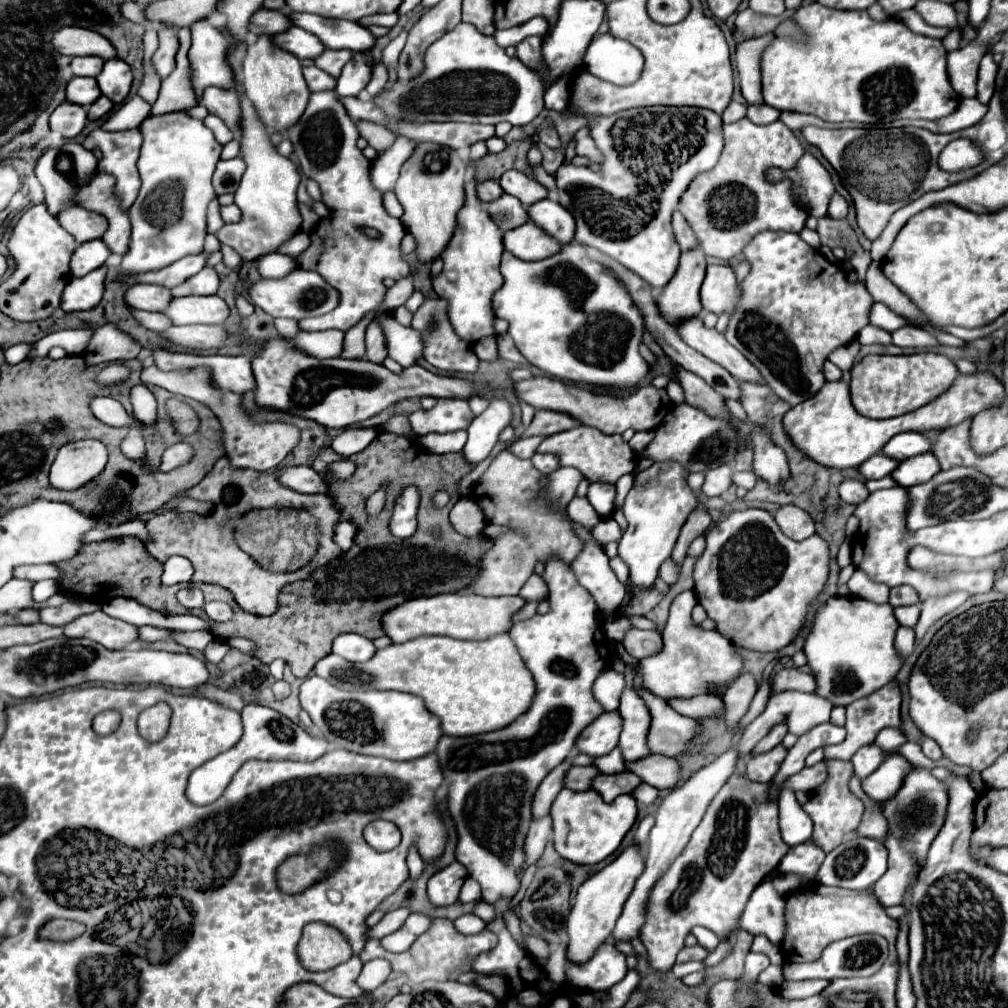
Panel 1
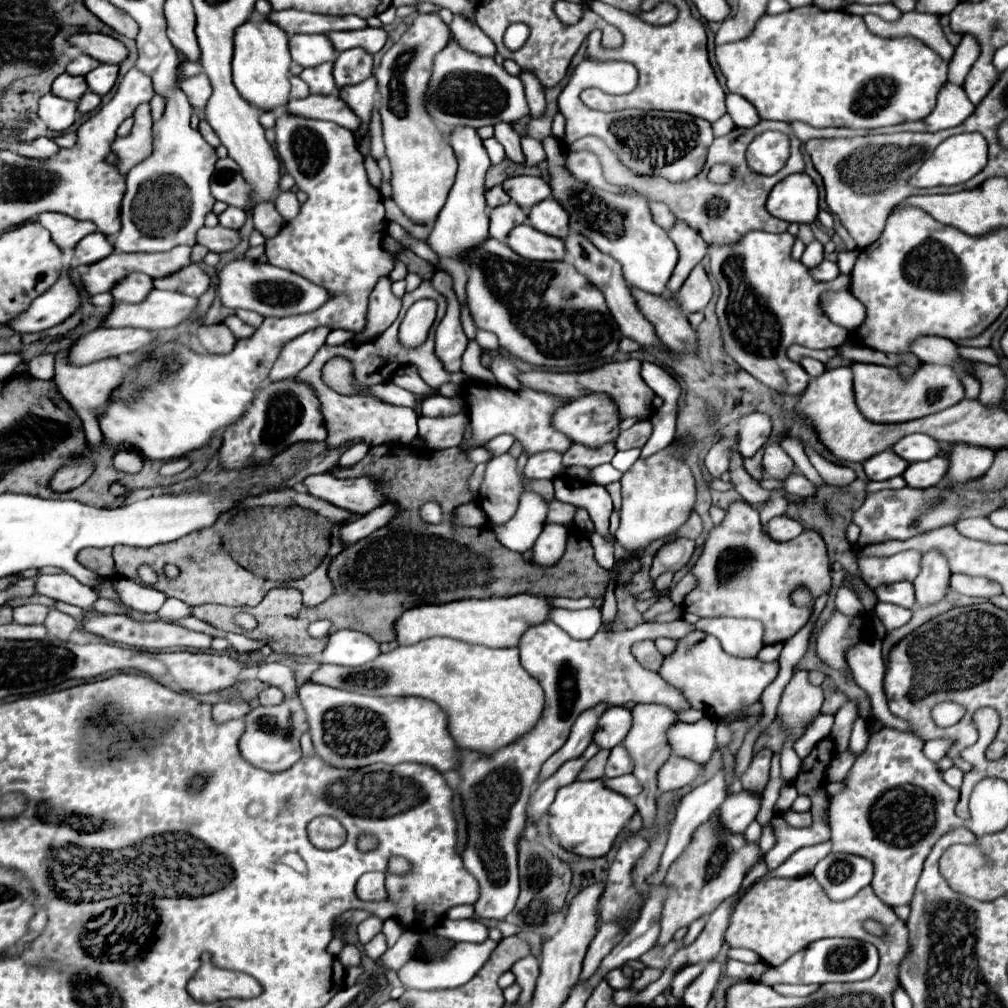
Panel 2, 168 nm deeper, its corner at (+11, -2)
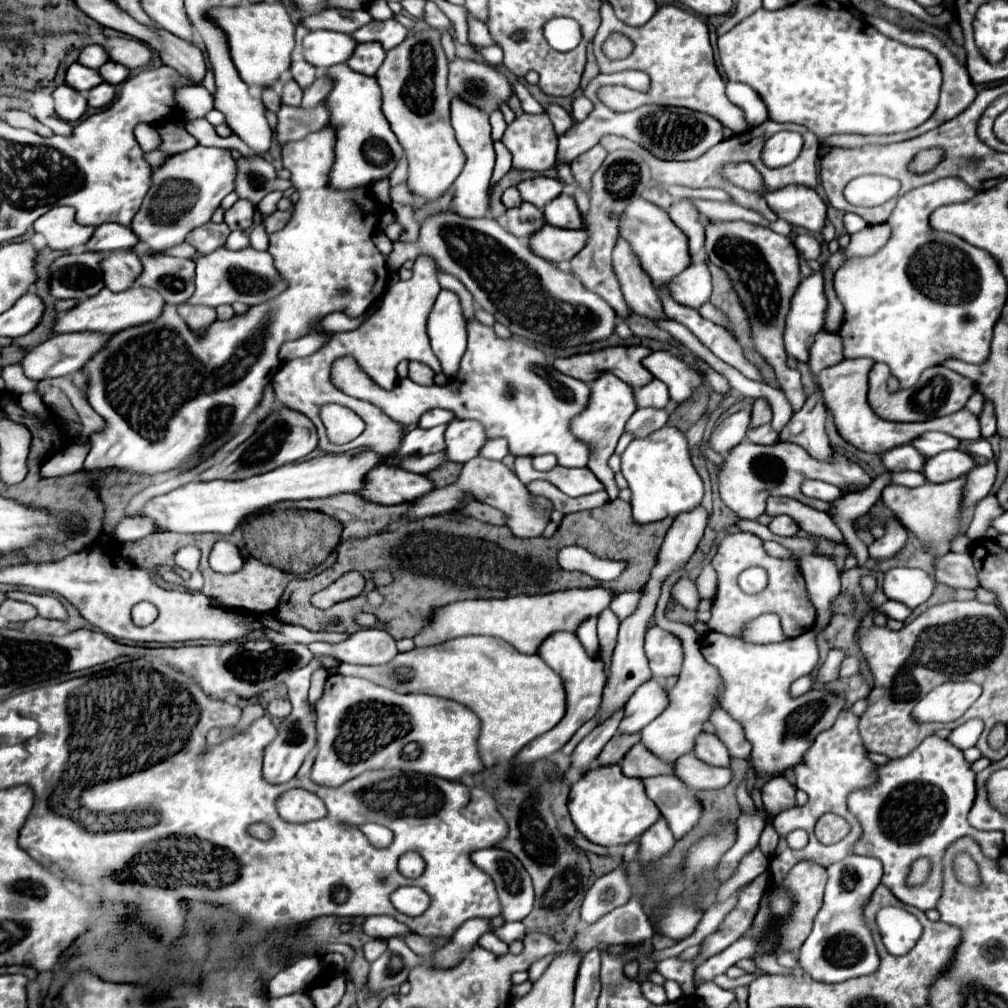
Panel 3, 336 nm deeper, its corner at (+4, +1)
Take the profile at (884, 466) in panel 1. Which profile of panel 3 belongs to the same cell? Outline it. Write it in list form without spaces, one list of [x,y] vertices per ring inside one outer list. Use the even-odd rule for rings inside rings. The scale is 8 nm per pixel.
[[[912,445],[896,447],[882,455],[886,471],[922,471],[924,461],[926,459],[916,449],[912,449]]]

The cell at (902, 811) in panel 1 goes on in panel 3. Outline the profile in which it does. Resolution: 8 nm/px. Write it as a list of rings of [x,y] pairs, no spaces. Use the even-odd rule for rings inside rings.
[[[936,735],[926,737],[922,741],[922,745],[918,745],[912,753],[908,753],[908,757],[890,759],[884,765],[876,765],[876,775],[878,775],[878,779],[874,785],[870,785],[868,789],[856,789],[848,795],[848,811],[856,815],[856,819],[860,821],[860,827],[862,827],[862,835],[856,841],[854,853],[870,855],[870,857],[876,857],[882,861],[882,865],[884,865],[882,885],[886,885],[902,903],[914,905],[922,911],[936,907],[936,901],[940,899],[940,889],[942,889],[942,855],[944,855],[946,847],[952,841],[956,841],[958,837],[972,835],[980,843],[984,855],[988,855],[992,859],[1006,853],[1002,831],[978,831],[968,823],[966,815],[976,797],[974,771],[970,769],[970,763],[962,757],[962,751],[952,747],[946,739],[940,739]],[[920,857],[930,859],[932,873],[926,877],[926,881],[922,885],[908,885],[908,881],[906,881],[908,869],[912,869],[912,863]]]

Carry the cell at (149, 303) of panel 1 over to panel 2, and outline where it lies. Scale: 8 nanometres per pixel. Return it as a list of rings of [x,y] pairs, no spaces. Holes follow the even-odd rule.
[[[131,272],[125,278],[121,278],[113,290],[111,296],[117,302],[141,302],[145,294],[153,290],[153,280],[141,272]]]

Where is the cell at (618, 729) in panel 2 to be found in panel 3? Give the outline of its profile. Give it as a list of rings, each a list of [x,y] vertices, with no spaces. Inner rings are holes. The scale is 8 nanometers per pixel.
[[[650,679],[636,693],[628,699],[624,705],[624,717],[618,725],[620,733],[638,733],[642,727],[646,727],[650,721],[656,719],[668,705],[666,691],[660,681]]]

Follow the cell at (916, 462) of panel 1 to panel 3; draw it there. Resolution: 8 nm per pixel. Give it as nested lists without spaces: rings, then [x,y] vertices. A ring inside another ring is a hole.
[[[960,449],[942,451],[940,455],[926,459],[922,473],[930,483],[946,483],[950,479],[970,473],[974,469],[974,465],[976,465],[974,459]]]

